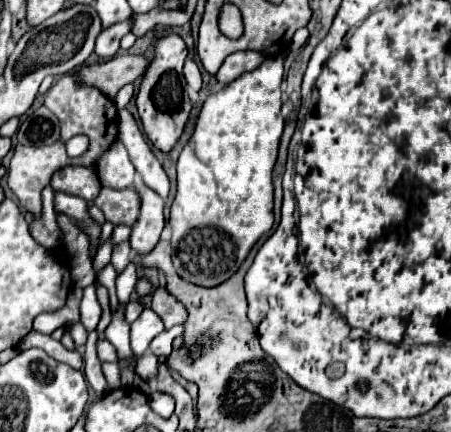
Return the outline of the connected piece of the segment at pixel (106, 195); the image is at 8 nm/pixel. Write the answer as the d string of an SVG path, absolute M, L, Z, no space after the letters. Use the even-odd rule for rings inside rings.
M103 188L95 200L95 206L99 206L105 212L107 220L111 220L113 224L119 224L119 220L123 218L121 224L133 226L137 214L139 214L139 194L133 188L125 188L125 190ZM111 212L117 218L113 218Z

